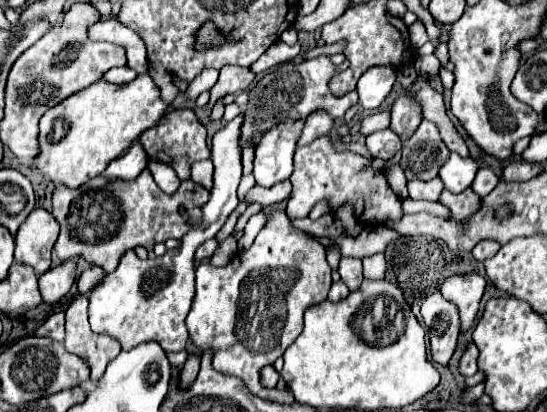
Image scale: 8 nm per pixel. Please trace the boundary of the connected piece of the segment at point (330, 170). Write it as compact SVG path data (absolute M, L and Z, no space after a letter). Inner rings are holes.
M322 135L314 139L310 145L298 147L294 155L294 173L292 181L292 195L288 199L286 213L290 219L308 217L310 209L320 201L328 199L332 209L350 201L356 209L356 219L364 225L378 225L386 219L400 219L402 217L402 201L386 183L386 177L380 169L368 167L370 159L350 151L334 151L330 135Z

